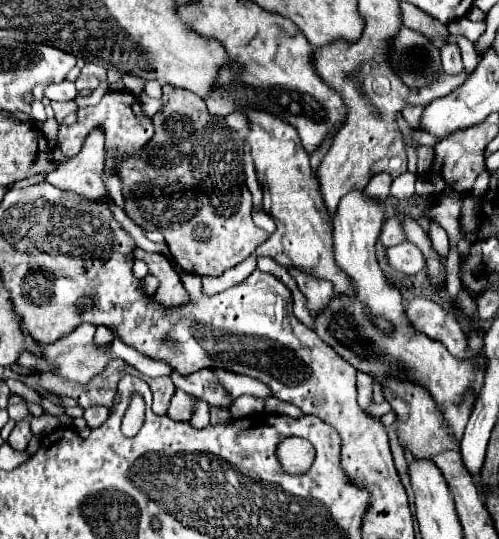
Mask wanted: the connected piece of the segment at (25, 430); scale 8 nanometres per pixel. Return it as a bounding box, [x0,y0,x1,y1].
[7,420,33,452]

